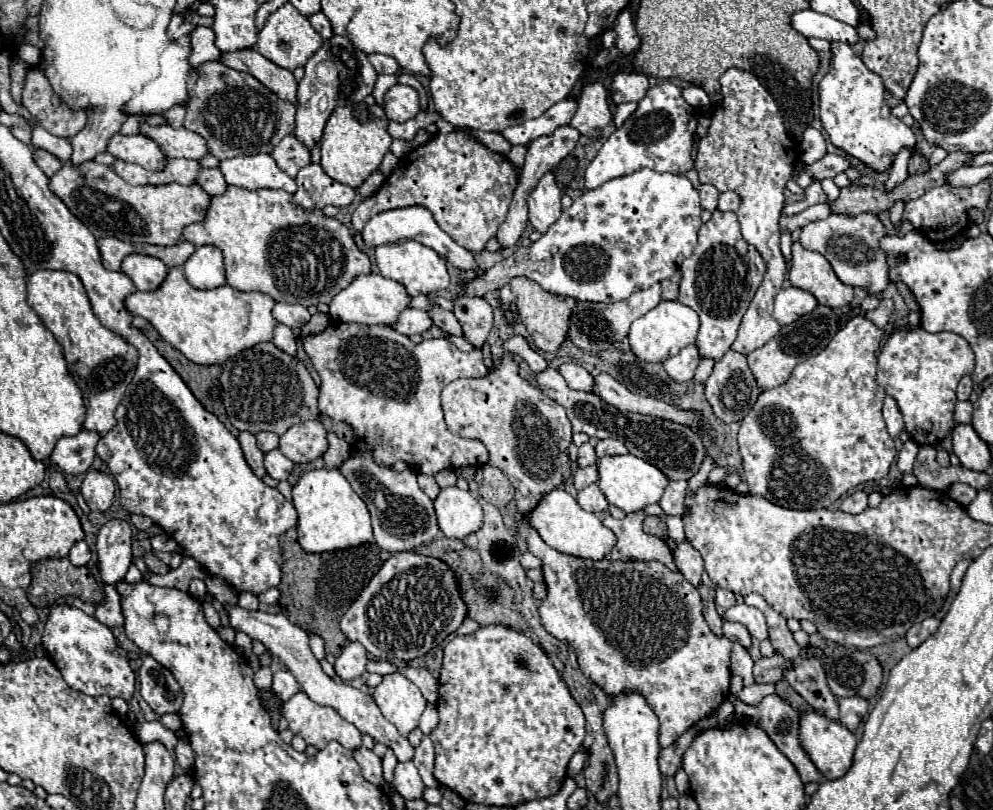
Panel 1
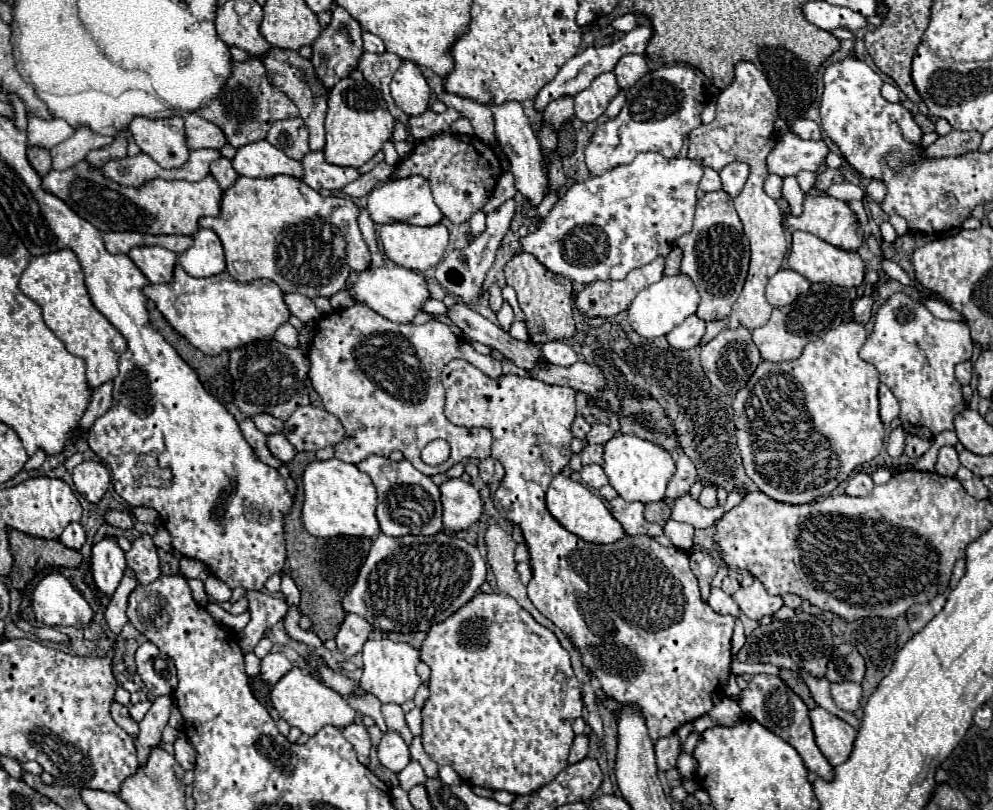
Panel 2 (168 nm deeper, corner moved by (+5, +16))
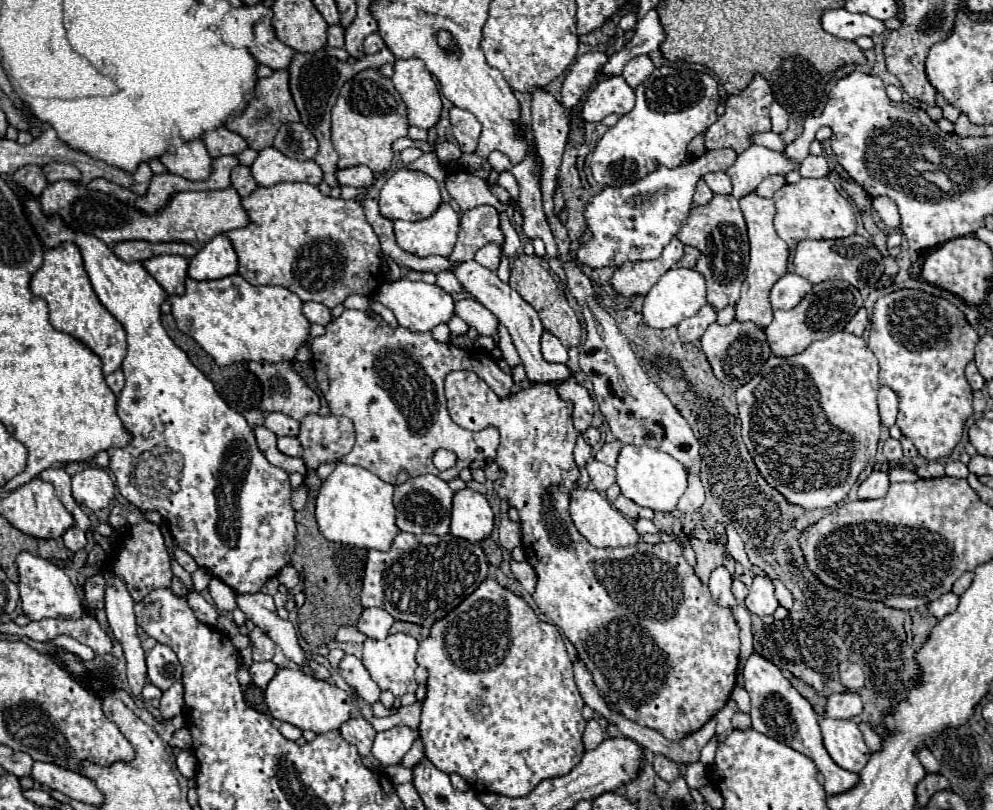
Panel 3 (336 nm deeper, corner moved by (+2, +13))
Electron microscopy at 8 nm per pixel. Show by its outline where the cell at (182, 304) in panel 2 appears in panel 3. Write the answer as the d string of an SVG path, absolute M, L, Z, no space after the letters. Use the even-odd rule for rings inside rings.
M240 275L216 281L186 279L186 293L168 297L178 329L190 335L218 365L246 361L294 361L298 349L310 337L310 321L302 313L302 301L284 287L250 285Z

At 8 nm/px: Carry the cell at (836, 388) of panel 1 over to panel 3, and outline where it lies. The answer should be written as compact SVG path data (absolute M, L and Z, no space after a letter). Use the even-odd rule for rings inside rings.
M834 333L828 339L810 343L806 351L792 357L772 355L760 373L736 391L742 419L742 441L762 477L790 503L816 509L832 507L846 499L862 469L876 455L880 437L878 417L878 361L862 337Z

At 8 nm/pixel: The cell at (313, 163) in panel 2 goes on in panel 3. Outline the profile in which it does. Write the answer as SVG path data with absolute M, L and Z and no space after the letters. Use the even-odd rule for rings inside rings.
M356 165L348 169L340 169L336 173L340 185L350 185L350 187L372 187L374 185L374 171L368 169L366 165Z

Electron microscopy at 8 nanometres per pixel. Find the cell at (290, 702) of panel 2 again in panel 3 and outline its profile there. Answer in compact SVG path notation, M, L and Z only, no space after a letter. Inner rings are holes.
M278 669L264 691L264 701L274 719L286 721L300 729L310 729L314 733L334 731L350 719L348 693L338 689L336 685L308 677L300 669Z

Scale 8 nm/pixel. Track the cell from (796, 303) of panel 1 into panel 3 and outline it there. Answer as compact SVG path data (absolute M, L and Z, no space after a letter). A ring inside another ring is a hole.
M786 273L774 287L770 293L770 303L774 309L792 309L796 307L804 295L812 291L812 283L806 281L804 277L796 275L796 273Z

